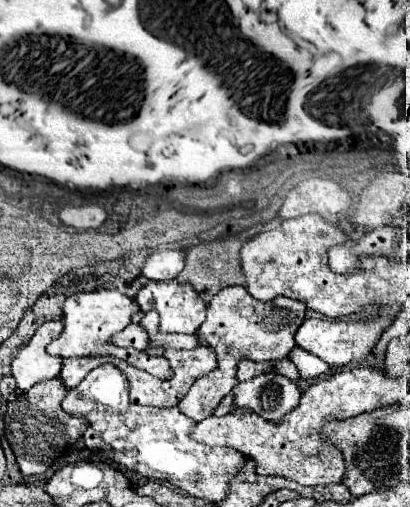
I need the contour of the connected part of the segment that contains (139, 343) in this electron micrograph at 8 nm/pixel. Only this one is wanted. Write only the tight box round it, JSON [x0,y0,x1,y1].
[111,325,149,350]

